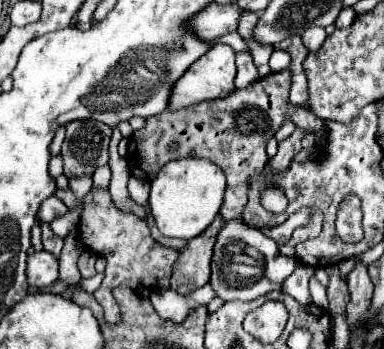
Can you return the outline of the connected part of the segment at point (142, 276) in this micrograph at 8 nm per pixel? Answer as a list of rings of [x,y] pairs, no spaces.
[[[57,189],[55,195],[69,207],[69,209],[77,209],[81,207],[81,215],[79,215],[79,239],[83,243],[85,249],[93,251],[95,255],[105,257],[106,269],[105,279],[101,283],[101,287],[95,291],[95,299],[101,303],[101,307],[105,309],[105,321],[107,323],[119,323],[121,321],[121,309],[117,305],[117,301],[113,299],[111,291],[119,285],[127,285],[131,289],[143,285],[149,289],[157,289],[161,285],[161,289],[169,287],[169,277],[171,277],[171,267],[175,263],[177,257],[177,249],[165,247],[161,243],[157,243],[151,233],[149,227],[143,219],[135,217],[129,211],[121,211],[115,207],[109,189],[91,189],[83,199],[77,199],[75,193],[71,189],[63,191]]]

